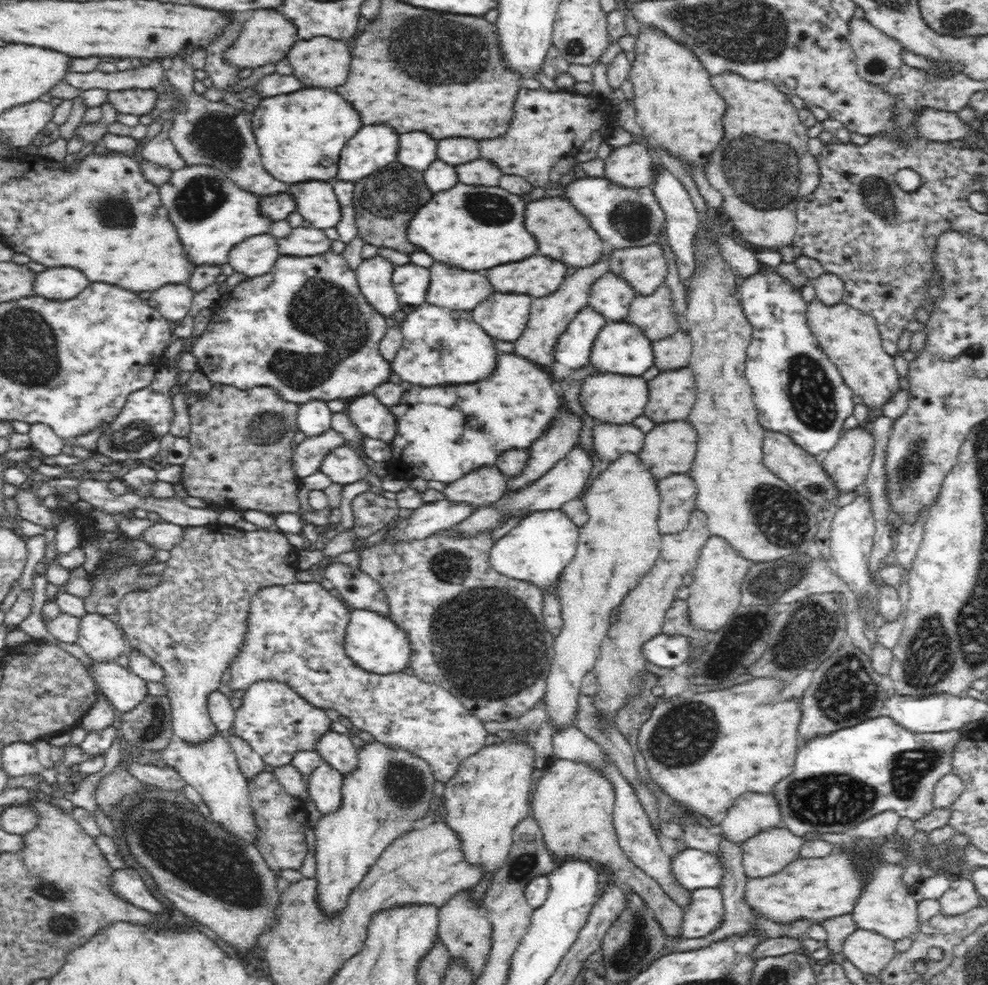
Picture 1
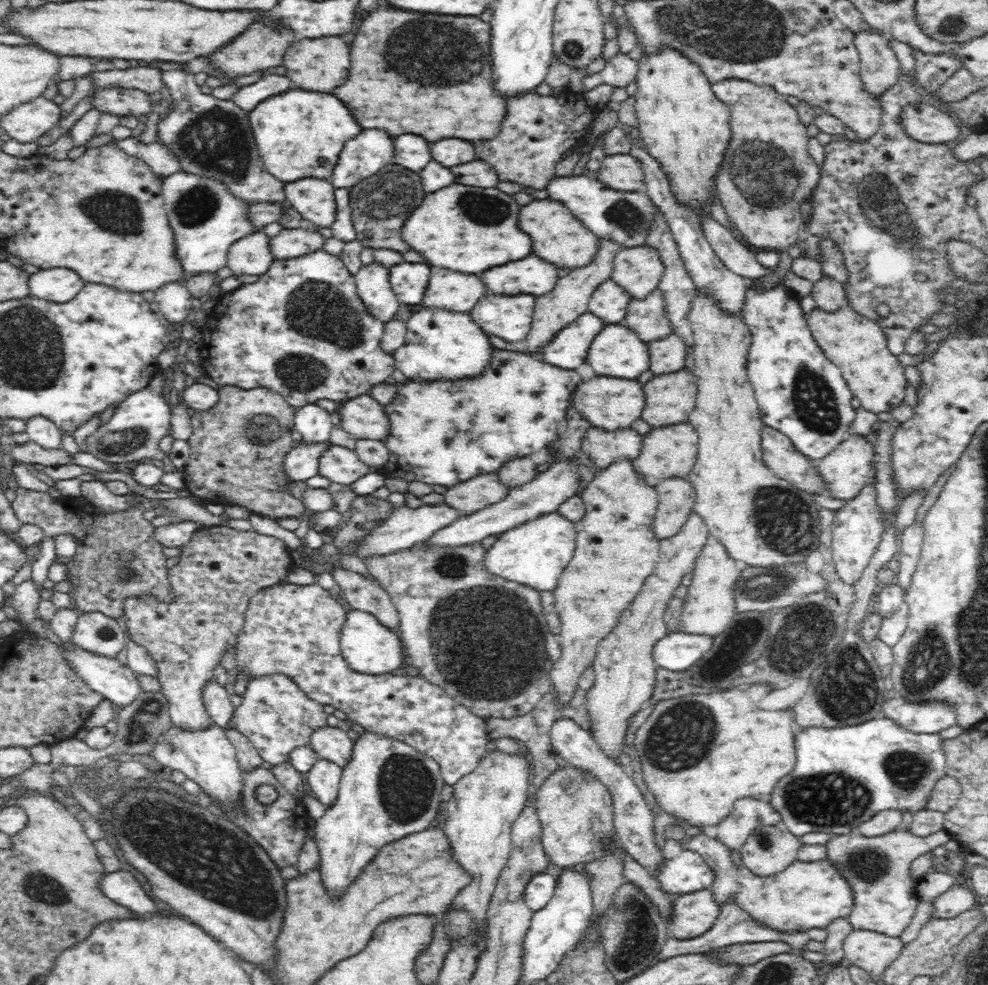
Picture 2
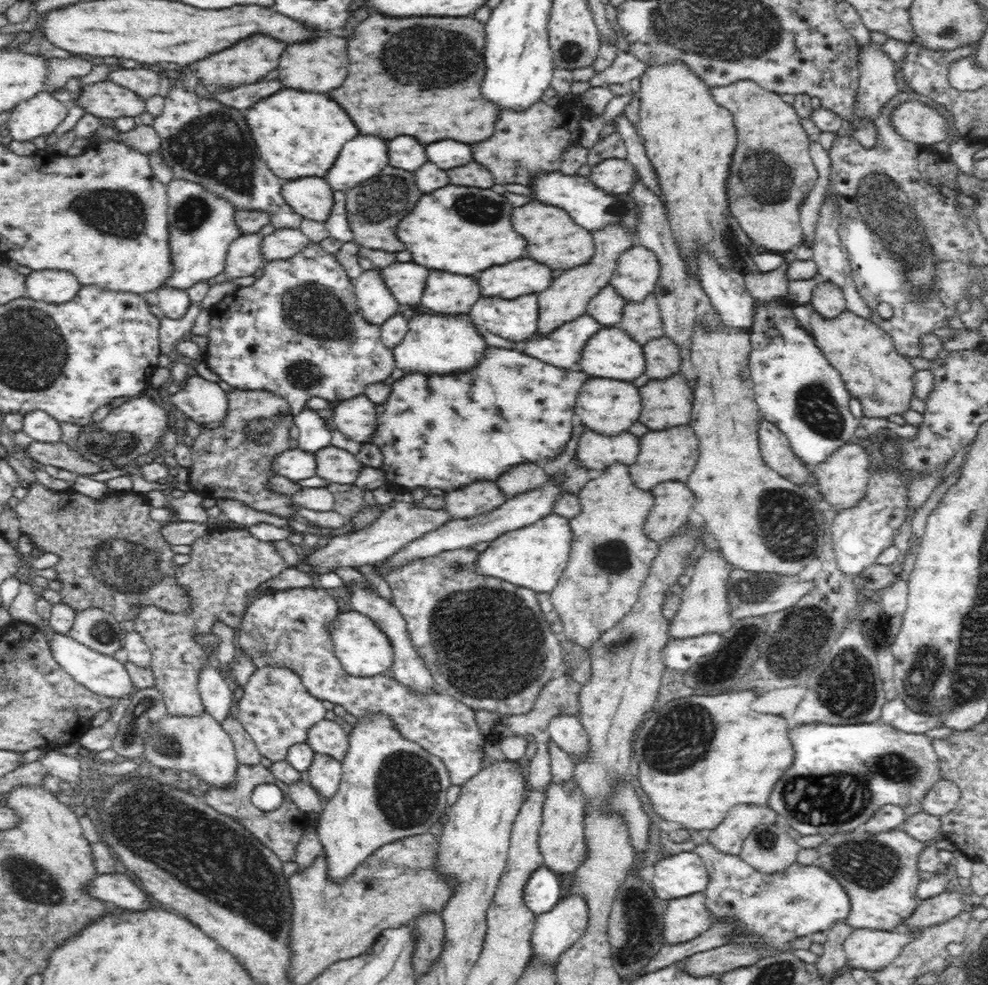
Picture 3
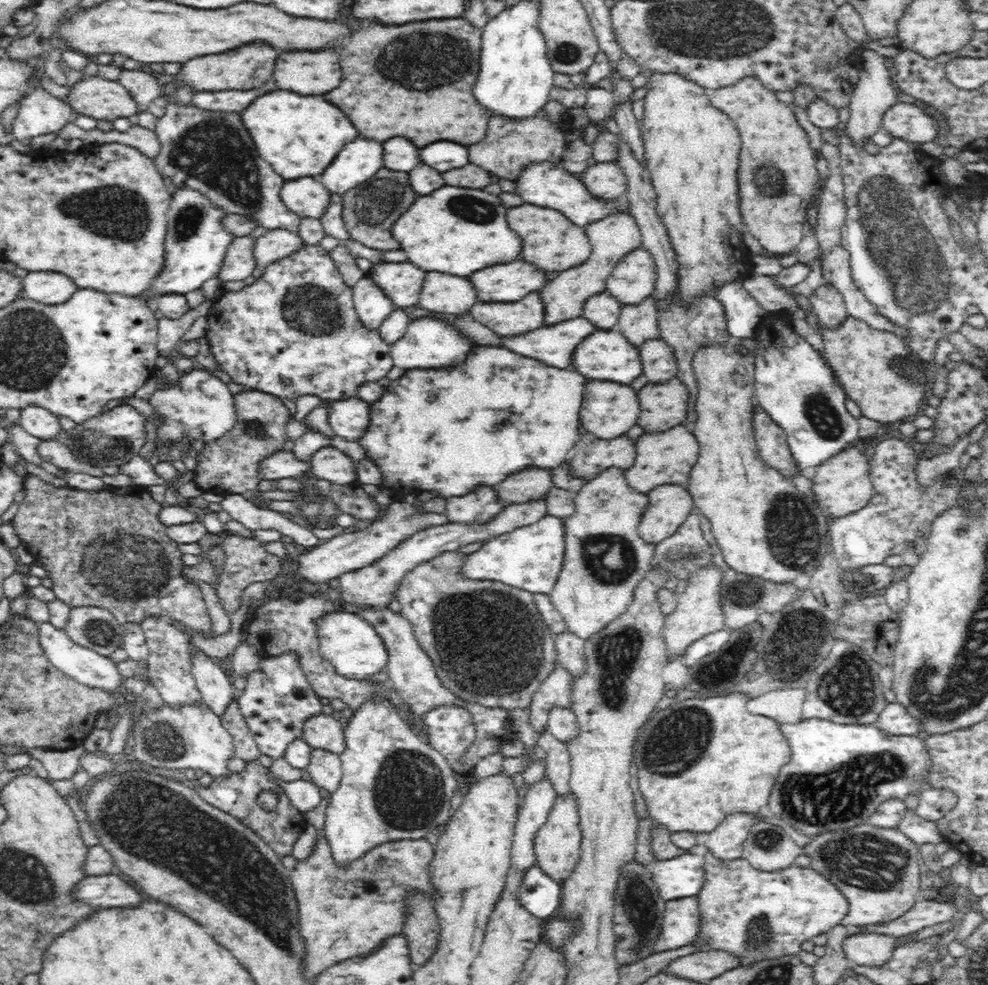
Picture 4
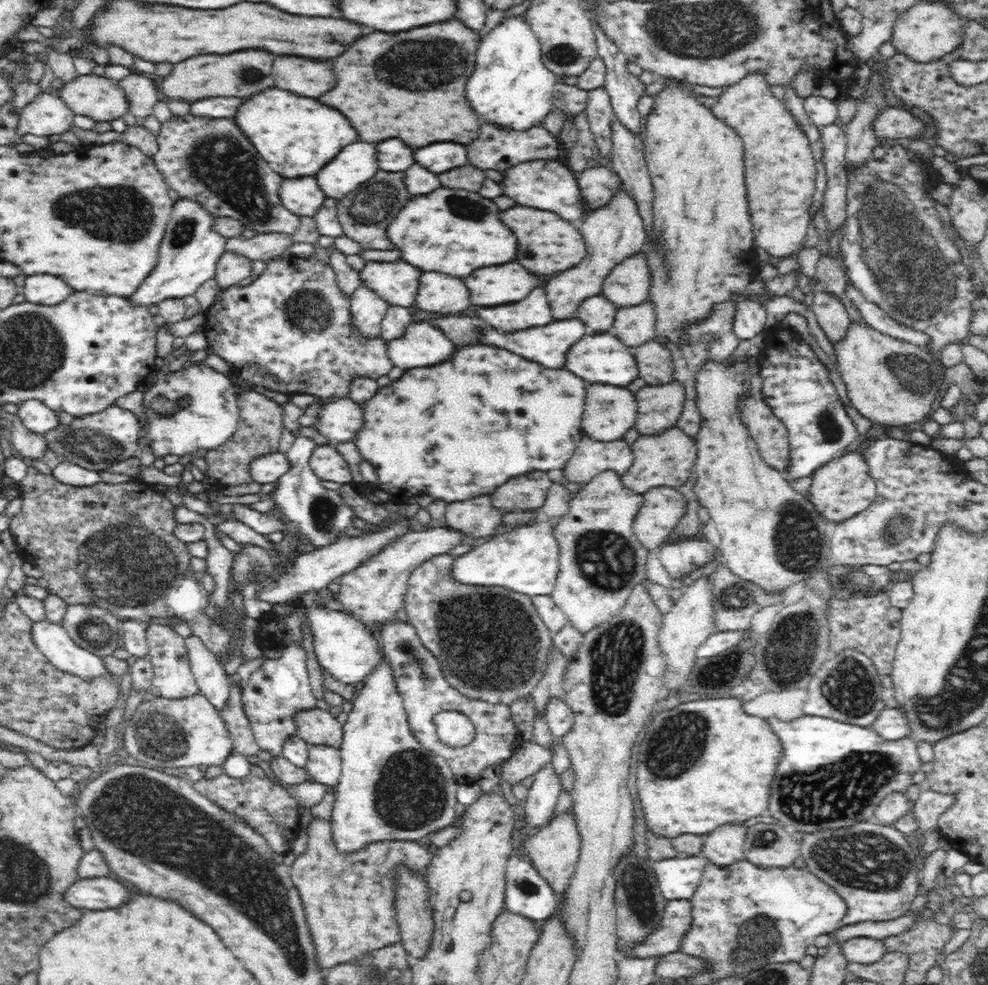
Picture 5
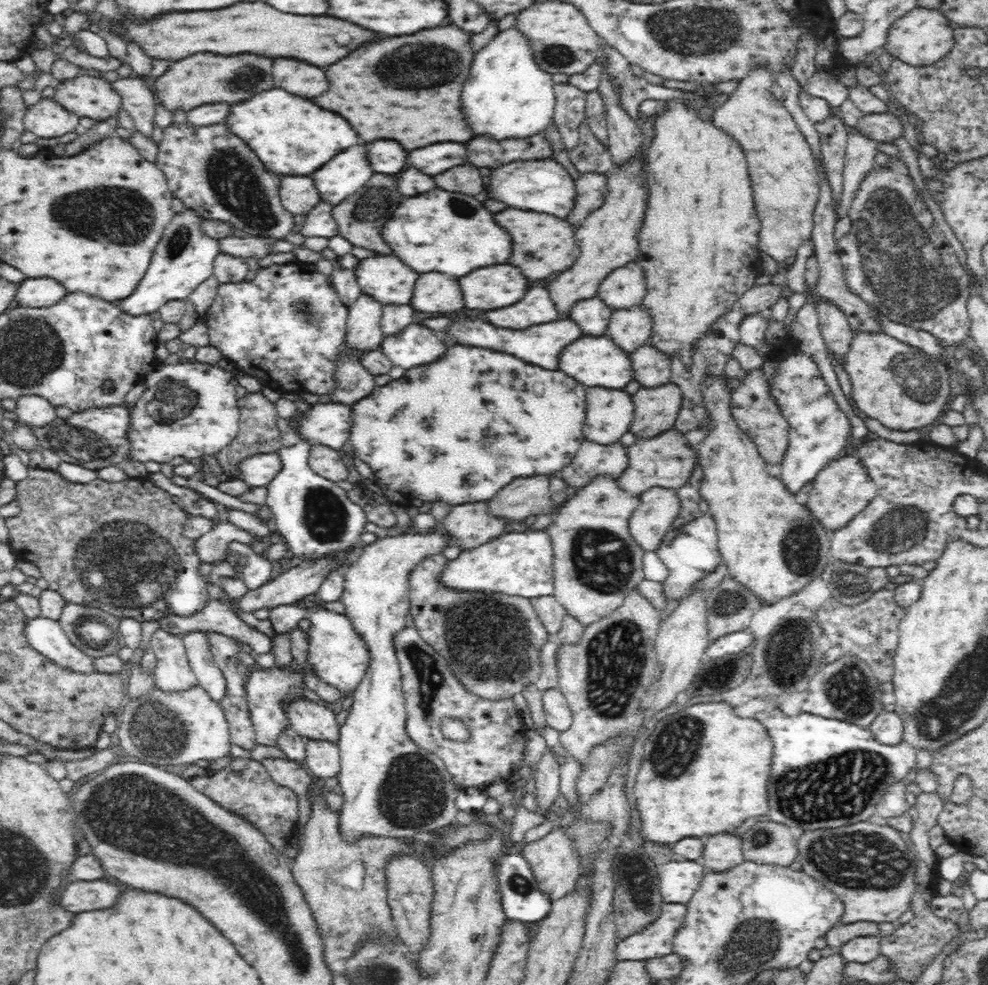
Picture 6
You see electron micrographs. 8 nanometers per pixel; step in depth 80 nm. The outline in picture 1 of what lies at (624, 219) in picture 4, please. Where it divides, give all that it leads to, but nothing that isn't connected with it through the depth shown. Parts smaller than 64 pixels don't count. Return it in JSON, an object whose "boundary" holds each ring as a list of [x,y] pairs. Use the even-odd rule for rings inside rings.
{"boundary":[[[607,249],[597,263],[592,266],[579,267],[576,269],[575,274],[567,276],[564,286],[545,297],[534,298],[530,306],[529,318],[524,333],[512,342],[514,344],[512,354],[520,355],[521,358],[528,359],[529,362],[536,363],[537,366],[546,370],[554,370],[556,363],[552,358],[552,352],[558,346],[558,339],[561,338],[570,321],[577,316],[577,312],[589,304],[589,292],[597,278],[609,272],[609,254],[610,249]]]}

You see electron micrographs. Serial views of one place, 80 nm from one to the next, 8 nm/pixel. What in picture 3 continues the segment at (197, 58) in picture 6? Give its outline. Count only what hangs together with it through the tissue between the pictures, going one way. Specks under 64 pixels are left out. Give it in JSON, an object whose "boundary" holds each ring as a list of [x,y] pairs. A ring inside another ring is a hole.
{"boundary":[[[254,34],[254,38],[248,38],[246,42],[238,42],[238,46],[232,46],[230,50],[221,50],[212,56],[196,61],[196,76],[204,84],[216,84],[217,86],[228,86],[228,84],[254,84],[268,72],[278,68],[280,54],[286,46],[278,42],[276,38],[266,38],[264,34]]]}

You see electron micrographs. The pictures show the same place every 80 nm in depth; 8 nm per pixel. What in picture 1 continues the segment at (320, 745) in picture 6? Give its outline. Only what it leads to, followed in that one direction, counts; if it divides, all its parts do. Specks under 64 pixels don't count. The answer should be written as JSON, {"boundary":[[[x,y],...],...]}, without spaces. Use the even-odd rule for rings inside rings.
{"boundary":[[[323,762],[315,767],[308,778],[308,799],[316,805],[321,816],[337,811],[342,802],[342,785],[344,775],[332,765]]]}

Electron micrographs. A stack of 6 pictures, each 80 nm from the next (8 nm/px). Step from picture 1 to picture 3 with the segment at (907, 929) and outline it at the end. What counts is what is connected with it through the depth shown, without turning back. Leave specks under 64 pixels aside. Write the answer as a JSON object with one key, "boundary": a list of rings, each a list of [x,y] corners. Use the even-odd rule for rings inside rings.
{"boundary":[[[862,824],[850,833],[825,836],[824,842],[818,846],[820,858],[813,864],[834,874],[834,879],[850,897],[851,909],[844,920],[847,925],[853,929],[892,932],[902,926],[903,920],[922,902],[917,896],[919,882],[923,879],[917,868],[920,854],[942,840],[945,840],[944,835],[934,841],[916,841],[902,828],[872,835]]]}

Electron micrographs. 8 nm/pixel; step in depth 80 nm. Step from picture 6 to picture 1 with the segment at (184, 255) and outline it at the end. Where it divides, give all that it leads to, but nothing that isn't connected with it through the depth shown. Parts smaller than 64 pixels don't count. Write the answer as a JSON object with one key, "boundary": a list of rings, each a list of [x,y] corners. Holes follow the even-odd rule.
{"boundary":[[[186,165],[178,170],[173,170],[170,180],[159,186],[159,195],[164,205],[170,212],[170,220],[174,222],[180,242],[190,256],[188,260],[196,267],[202,264],[218,266],[226,264],[229,259],[229,252],[243,240],[251,236],[258,236],[270,233],[274,220],[267,218],[259,209],[261,197],[254,193],[243,192],[225,172],[206,165]]]}

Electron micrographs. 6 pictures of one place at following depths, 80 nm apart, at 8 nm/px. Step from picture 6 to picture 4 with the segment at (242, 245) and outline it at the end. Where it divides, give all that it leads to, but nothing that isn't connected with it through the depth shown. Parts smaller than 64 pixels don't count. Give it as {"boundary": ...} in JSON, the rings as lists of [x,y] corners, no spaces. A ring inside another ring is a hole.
{"boundary":[[[286,229],[269,230],[253,244],[256,268],[252,270],[252,275],[259,278],[270,263],[298,252],[304,245],[297,232]]]}

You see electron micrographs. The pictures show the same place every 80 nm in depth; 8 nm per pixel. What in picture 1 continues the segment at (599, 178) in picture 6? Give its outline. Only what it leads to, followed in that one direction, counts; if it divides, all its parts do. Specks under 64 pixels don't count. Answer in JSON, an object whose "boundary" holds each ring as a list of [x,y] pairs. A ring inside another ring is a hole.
{"boundary":[[[630,142],[614,148],[605,163],[605,177],[626,188],[650,186],[662,167],[652,161],[652,150],[640,143]]]}

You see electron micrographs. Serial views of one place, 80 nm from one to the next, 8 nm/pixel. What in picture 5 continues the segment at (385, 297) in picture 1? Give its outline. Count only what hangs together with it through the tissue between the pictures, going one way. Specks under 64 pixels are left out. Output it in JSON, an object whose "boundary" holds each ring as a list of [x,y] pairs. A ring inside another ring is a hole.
{"boundary":[[[363,282],[352,292],[350,299],[351,324],[356,332],[361,333],[364,340],[380,336],[384,315],[391,304],[382,300]]]}

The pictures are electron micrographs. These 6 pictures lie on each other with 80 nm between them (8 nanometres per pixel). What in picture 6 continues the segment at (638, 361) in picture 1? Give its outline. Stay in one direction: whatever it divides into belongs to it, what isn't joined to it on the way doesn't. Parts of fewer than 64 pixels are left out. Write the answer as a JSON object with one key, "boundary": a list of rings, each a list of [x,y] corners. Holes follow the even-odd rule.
{"boundary":[[[584,336],[566,346],[566,350],[560,354],[560,370],[568,376],[576,378],[584,386],[604,386],[604,388],[624,388],[628,382],[634,380],[634,370],[628,354],[622,354],[610,338],[600,336]]]}

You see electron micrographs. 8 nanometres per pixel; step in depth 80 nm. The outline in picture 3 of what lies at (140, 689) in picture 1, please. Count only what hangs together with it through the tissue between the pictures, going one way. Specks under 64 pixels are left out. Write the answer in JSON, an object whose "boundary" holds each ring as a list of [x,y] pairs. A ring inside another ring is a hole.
{"boundary":[[[55,632],[47,640],[56,664],[70,674],[79,685],[85,686],[100,696],[114,698],[116,700],[125,699],[136,692],[136,685],[132,682],[127,668],[117,659],[114,659],[113,656],[96,652],[76,642],[69,635]]]}

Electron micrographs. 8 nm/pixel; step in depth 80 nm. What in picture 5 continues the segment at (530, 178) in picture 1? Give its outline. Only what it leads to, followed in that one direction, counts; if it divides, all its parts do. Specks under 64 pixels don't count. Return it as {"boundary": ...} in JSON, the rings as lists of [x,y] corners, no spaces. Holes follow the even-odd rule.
{"boundary":[[[495,125],[482,126],[480,138],[466,146],[468,160],[472,166],[482,170],[507,171],[510,167],[528,161],[558,161],[563,155],[564,147],[559,137],[552,135],[546,127],[540,125],[526,129],[525,132],[512,132],[511,129],[496,128]]]}

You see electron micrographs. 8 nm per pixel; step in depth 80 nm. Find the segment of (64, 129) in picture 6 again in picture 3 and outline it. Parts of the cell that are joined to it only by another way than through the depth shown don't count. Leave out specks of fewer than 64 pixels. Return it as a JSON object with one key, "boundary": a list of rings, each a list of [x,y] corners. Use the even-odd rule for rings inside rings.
{"boundary":[[[39,91],[32,98],[20,101],[8,114],[6,124],[10,131],[9,140],[18,142],[32,141],[38,137],[44,137],[52,133],[68,114],[68,105],[58,101],[54,95]]]}

